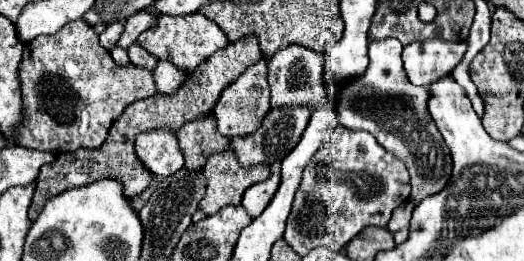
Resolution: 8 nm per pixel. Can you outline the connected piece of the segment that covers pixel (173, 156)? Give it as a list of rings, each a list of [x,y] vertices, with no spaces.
[[[147,131],[137,137],[135,149],[139,159],[155,175],[167,177],[183,167],[183,153],[177,147],[177,137],[167,131]]]

